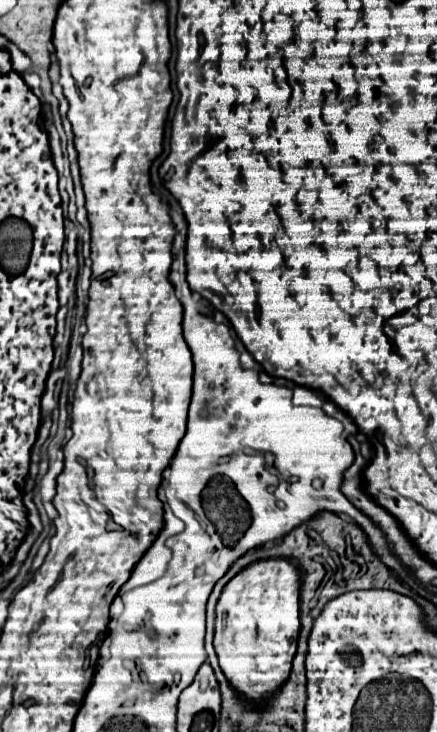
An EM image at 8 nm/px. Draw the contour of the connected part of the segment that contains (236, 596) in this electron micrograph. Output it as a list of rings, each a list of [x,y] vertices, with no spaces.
[[[289,558],[251,562],[231,578],[217,602],[215,652],[231,686],[251,702],[267,700],[291,672],[299,636],[299,578],[303,572]]]

